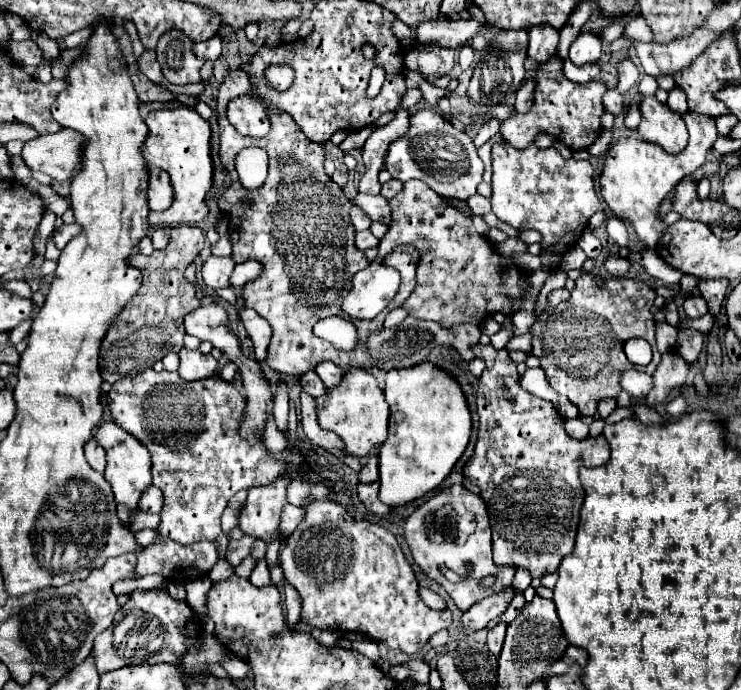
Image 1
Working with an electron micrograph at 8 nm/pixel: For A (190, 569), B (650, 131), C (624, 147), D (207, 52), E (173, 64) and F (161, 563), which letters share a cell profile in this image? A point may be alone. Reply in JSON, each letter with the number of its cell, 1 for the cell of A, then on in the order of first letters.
{"A":1,"B":2,"C":3,"D":4,"E":5,"F":1}

